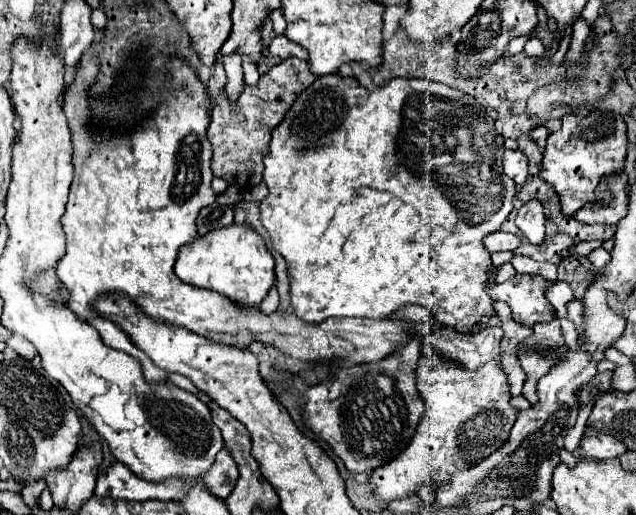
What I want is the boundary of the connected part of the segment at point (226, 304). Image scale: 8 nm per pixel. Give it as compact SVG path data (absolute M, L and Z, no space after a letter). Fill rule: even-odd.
M93 43L81 57L81 69L75 75L75 83L67 89L63 107L73 133L75 177L65 215L61 217L61 225L67 235L67 251L57 265L57 275L69 289L69 309L79 319L95 327L105 345L139 359L143 375L149 383L167 383L169 373L155 367L117 323L101 317L95 309L89 309L101 293L125 293L139 309L143 309L147 317L185 327L209 341L247 347L253 339L257 339L265 345L279 347L283 353L305 363L341 361L341 365L355 365L381 361L399 351L413 337L413 333L423 335L437 355L447 357L465 369L479 369L487 361L503 359L501 327L485 327L479 333L463 335L449 327L427 331L421 329L419 323L393 319L325 319L315 325L303 323L291 313L263 315L259 309L241 309L241 305L221 297L219 293L183 283L173 271L179 249L197 239L195 217L217 197L211 189L211 143L207 139L211 117L207 111L209 99L205 87L185 61L173 59L169 63L169 71L175 87L165 95L153 117L149 117L133 133L117 139L111 139L109 135L95 135L85 127L85 119L89 99L87 87L97 75L97 51L99 45Z

